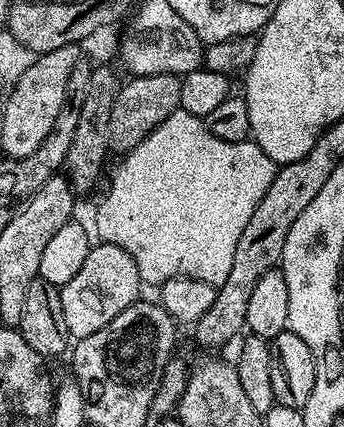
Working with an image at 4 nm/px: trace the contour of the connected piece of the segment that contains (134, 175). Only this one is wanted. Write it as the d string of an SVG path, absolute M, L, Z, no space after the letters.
M182 108L176 109L139 147L124 154L122 161L125 162L118 167L117 174L114 175L113 182L110 183L109 190L106 191L105 198L97 209L97 233L101 236L98 238L106 245L114 245L127 251L127 255L135 259L135 267L139 267L139 275L146 286L160 287L172 277L189 277L191 280L201 280L211 286L220 287L227 279L227 275L231 275L231 263L235 263L235 249L239 243L239 237L243 235L247 221L251 219L251 215L255 215L255 209L267 195L273 177L277 174L278 166L274 165L268 155L257 146L256 141L250 139L239 143L227 143L211 135L208 124L202 118L191 115Z

